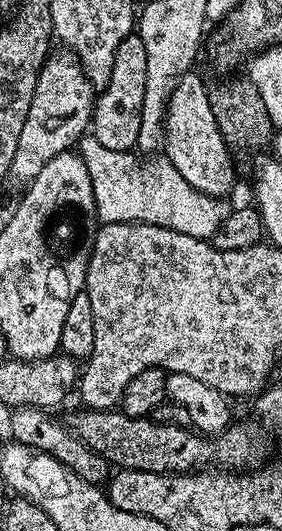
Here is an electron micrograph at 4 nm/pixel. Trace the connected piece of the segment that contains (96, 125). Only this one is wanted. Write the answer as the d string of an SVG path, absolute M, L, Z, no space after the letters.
M133 32L119 44L112 78L92 111L90 134L102 144L102 148L122 152L131 151L136 146L138 128L142 124L142 96L146 96L146 44L142 44L139 33Z

